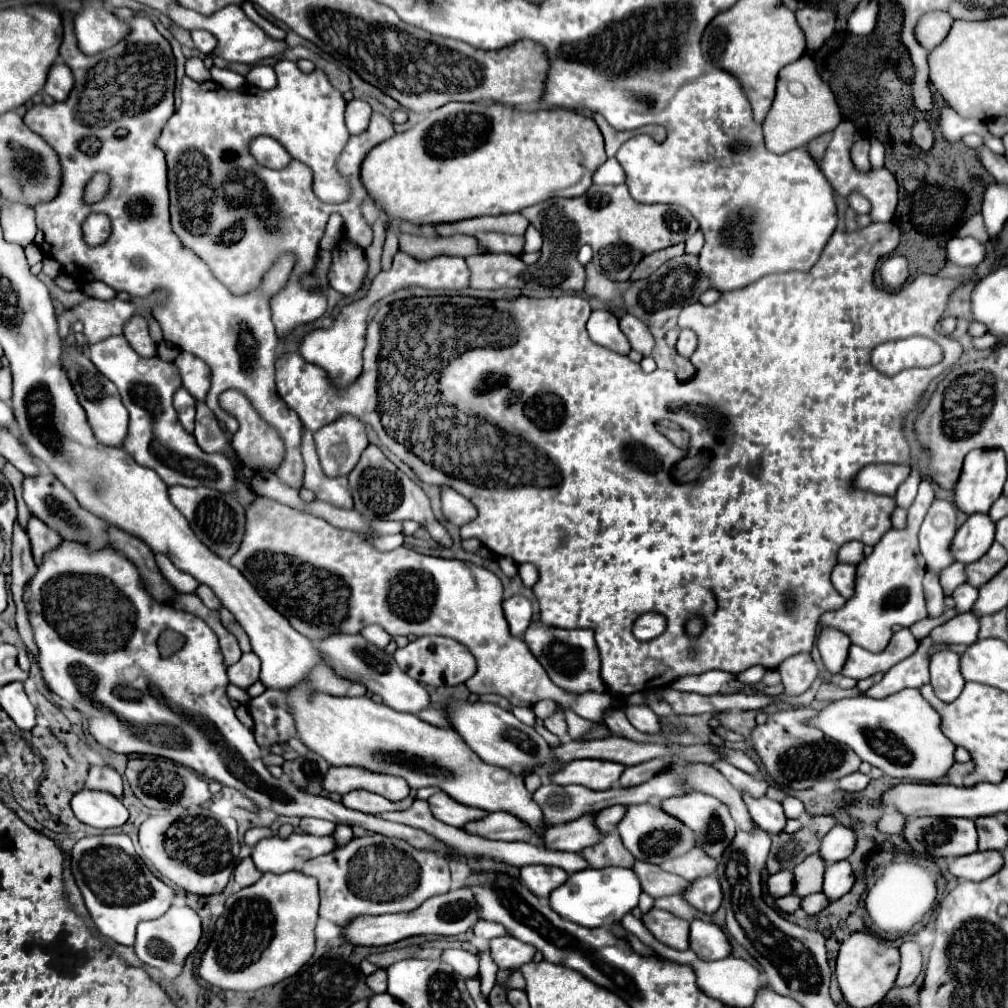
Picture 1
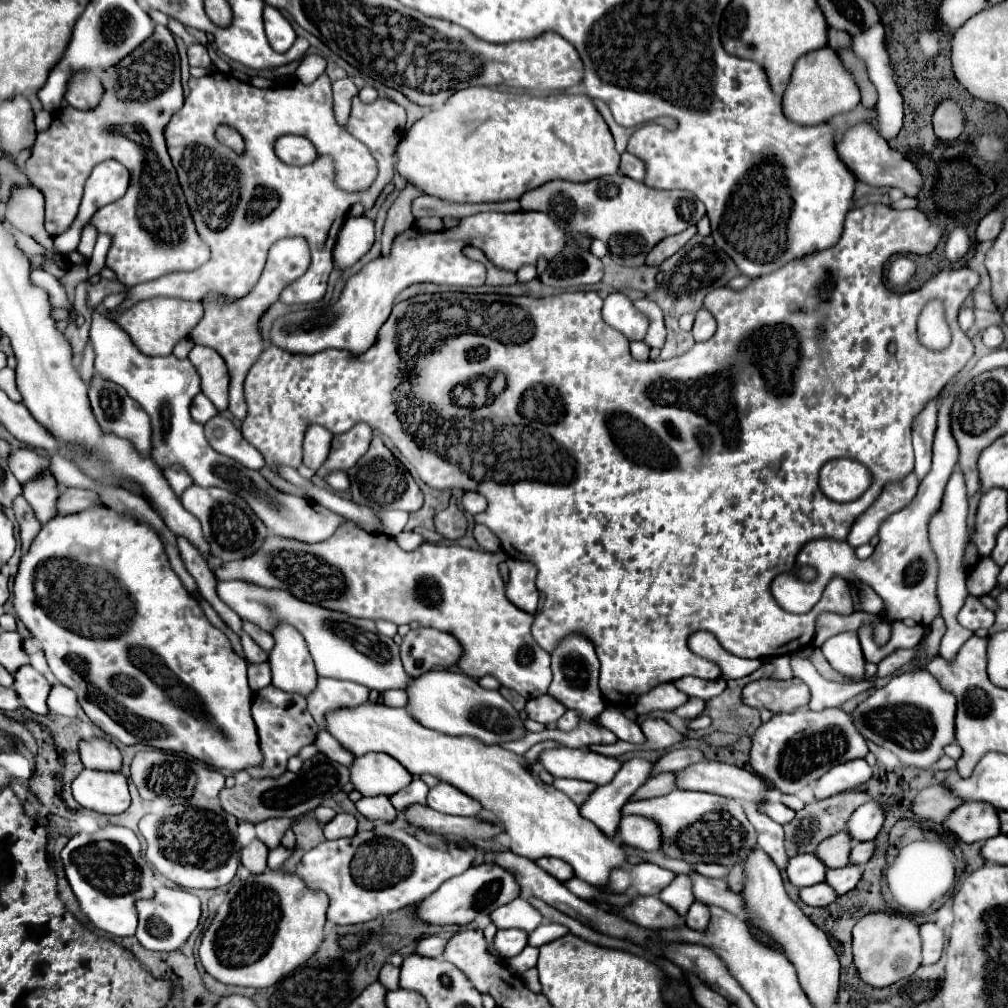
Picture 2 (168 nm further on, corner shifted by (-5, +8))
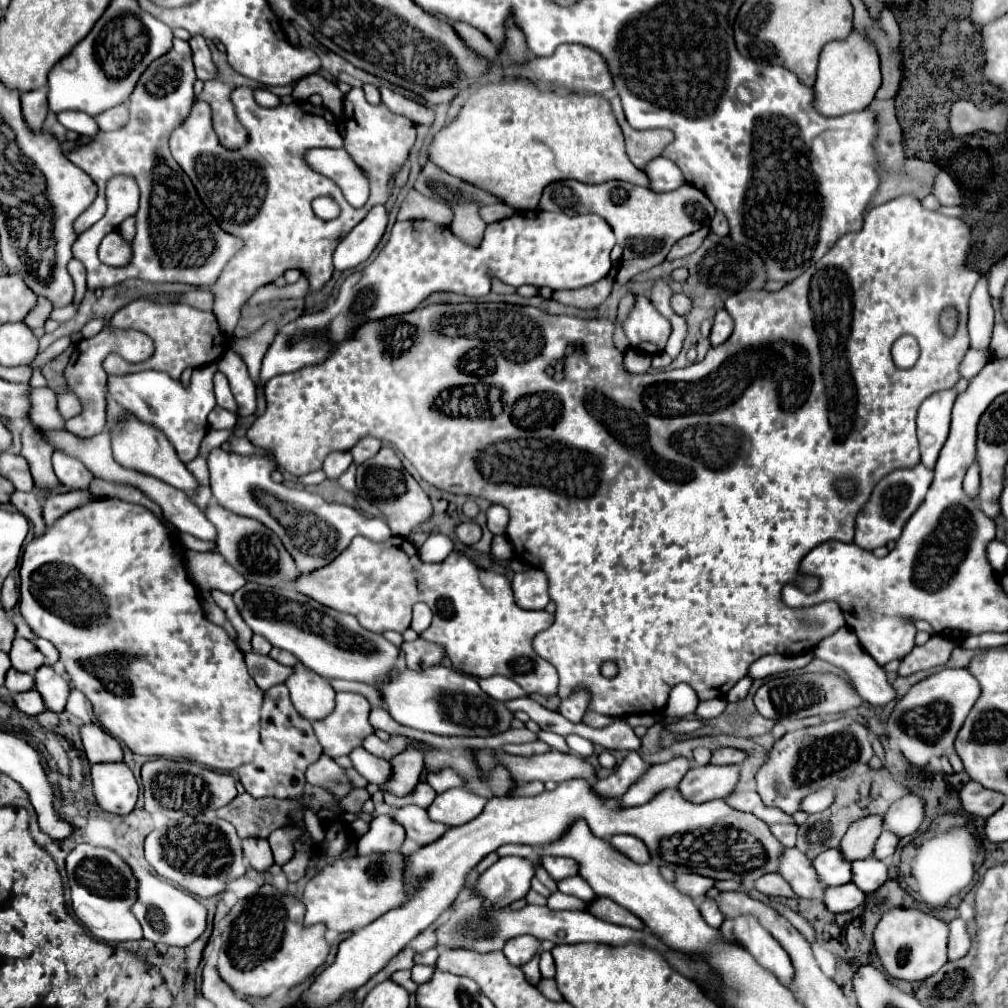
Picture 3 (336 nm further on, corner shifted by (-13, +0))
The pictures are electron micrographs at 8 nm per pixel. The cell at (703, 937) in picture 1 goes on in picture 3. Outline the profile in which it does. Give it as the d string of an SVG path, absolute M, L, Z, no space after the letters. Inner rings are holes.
M705 897L705 899L701 901L699 911L701 911L703 919L705 919L711 927L719 927L719 925L725 921L725 917L723 917L723 913L719 911L715 899L711 899L711 897Z

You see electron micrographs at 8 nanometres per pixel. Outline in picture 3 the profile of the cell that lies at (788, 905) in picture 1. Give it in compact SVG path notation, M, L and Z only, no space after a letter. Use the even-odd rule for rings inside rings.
M855 883L827 887L827 891L823 895L823 903L827 905L827 909L831 913L851 911L851 909L863 905L863 901L865 901L865 893Z

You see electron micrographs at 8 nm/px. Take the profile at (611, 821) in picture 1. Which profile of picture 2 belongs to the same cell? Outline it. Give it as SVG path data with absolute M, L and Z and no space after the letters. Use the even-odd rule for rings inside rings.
M661 773L657 777L651 777L645 785L641 785L637 789L637 793L631 795L629 801L639 801L639 799L651 799L651 797L659 797L659 795L667 795L669 791L673 791L673 773Z

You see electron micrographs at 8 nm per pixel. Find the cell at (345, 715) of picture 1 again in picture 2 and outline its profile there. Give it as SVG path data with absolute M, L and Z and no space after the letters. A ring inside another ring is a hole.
M365 701L365 705L357 705L355 709L335 709L327 713L325 717L325 731L329 731L349 753L353 755L365 755L369 751L379 751L395 757L411 775L433 775L439 781L445 781L449 785L455 785L469 797L475 797L483 811L491 815L495 821L499 821L507 835L511 837L511 851L517 855L523 855L531 861L541 857L557 857L569 863L575 871L575 877L589 883L589 885L605 885L609 871L617 867L627 865L627 853L609 837L605 837L591 821L583 819L579 815L579 807L561 791L557 791L553 785L545 785L539 779L537 763L525 765L525 757L517 755L513 751L503 749L501 745L483 745L471 737L451 737L433 729L427 729L419 725L419 721L413 721L413 717L403 707L389 707L385 703L377 701Z

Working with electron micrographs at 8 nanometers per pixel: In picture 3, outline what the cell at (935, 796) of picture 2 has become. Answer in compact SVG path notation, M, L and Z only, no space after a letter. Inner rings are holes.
M969 781L961 793L961 809L971 815L971 817L989 817L991 813L995 813L1003 803L1005 803L1005 795L985 789L983 785Z

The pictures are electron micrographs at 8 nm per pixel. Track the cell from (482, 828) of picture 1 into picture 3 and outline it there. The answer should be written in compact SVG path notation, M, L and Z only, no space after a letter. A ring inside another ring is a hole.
M407 805L403 809L395 809L393 811L393 821L403 825L403 829L407 831L407 837L411 841L415 841L417 845L427 845L437 841L449 827L435 823L427 817L425 809L419 809L417 805Z

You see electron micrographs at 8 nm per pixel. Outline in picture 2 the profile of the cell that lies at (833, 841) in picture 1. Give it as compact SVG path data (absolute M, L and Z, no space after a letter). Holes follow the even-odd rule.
M875 801L861 805L847 821L845 829L853 841L873 841L883 825L883 809Z

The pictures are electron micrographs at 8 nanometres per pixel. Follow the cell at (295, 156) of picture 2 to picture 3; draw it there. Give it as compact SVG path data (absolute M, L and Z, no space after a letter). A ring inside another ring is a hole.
M311 149L305 159L311 169L333 179L353 207L369 199L369 177L345 149Z

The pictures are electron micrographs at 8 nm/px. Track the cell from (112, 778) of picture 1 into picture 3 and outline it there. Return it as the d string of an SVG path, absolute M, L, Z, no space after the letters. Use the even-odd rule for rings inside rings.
M87 723L81 727L81 741L91 765L123 761L123 749L119 741L95 723Z

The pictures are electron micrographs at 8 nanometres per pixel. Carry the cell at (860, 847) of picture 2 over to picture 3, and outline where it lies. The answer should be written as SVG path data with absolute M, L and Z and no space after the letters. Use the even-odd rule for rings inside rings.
M883 831L881 837L879 837L879 841L877 841L877 845L875 845L873 857L885 861L887 857L891 857L891 855L895 853L899 841L901 841L901 837L895 837L895 833L891 833L891 831Z

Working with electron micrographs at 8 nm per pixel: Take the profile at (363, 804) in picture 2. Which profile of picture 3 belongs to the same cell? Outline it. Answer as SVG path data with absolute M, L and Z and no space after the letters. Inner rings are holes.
M377 815L371 821L371 827L357 841L357 855L373 853L395 853L405 841L405 829L391 821L391 815Z

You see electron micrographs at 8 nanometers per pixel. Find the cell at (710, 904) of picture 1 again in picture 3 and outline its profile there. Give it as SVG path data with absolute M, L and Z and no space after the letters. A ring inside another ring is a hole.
M767 873L763 877L759 877L755 881L757 891L761 891L767 897L797 897L791 889L791 885L787 885L787 881L783 881L783 877L779 877L779 873Z

